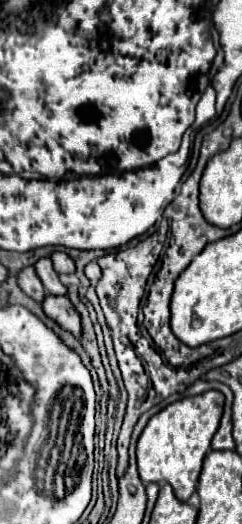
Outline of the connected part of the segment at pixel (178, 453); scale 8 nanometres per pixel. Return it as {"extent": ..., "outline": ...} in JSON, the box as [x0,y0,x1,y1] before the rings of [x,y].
{"extent":[137,390,223,502],"outline":[[[209,390],[197,396],[181,398],[167,408],[163,408],[159,414],[155,414],[145,430],[141,432],[137,440],[137,464],[139,464],[139,476],[145,484],[149,482],[167,482],[171,484],[175,496],[181,502],[187,502],[187,498],[195,492],[201,464],[205,454],[209,452],[209,444],[213,434],[219,428],[219,420],[223,414],[223,394],[217,390]]]}

